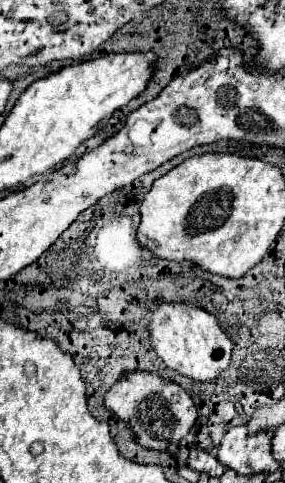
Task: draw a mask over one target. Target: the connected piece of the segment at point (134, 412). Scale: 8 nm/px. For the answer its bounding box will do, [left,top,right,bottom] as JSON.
[105,370,197,454]

